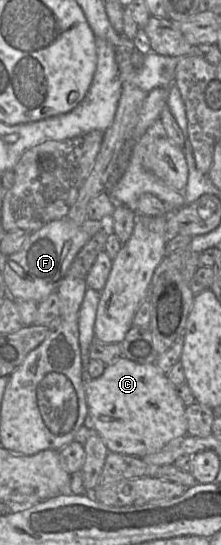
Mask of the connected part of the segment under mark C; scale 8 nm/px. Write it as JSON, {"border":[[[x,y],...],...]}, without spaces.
{"border":[[[120,357],[106,365],[103,374],[98,378],[86,378],[84,388],[88,405],[88,425],[100,435],[109,452],[142,458],[160,451],[172,440],[188,434],[186,406],[177,395],[176,386],[155,363],[138,364]]]}

